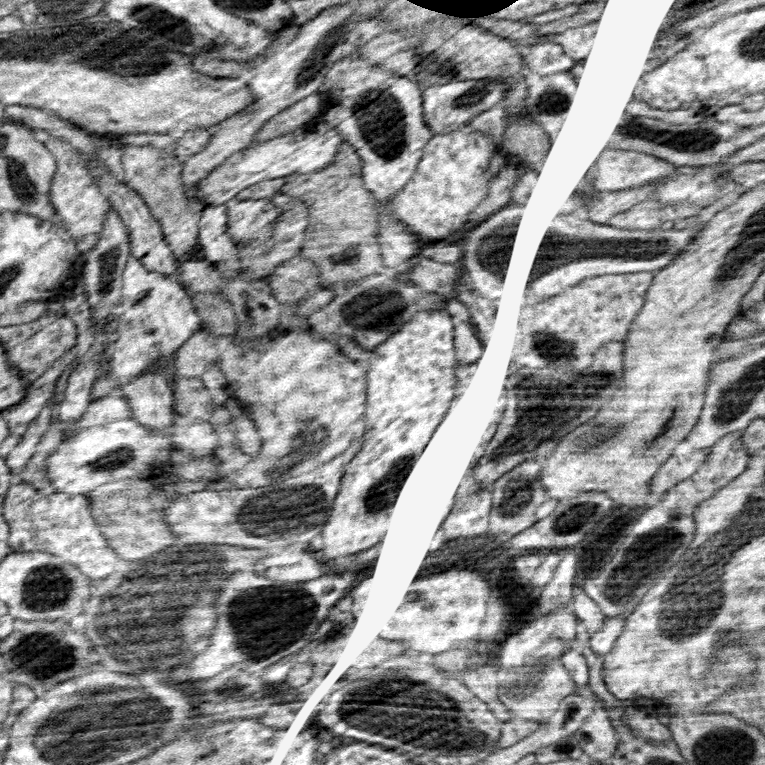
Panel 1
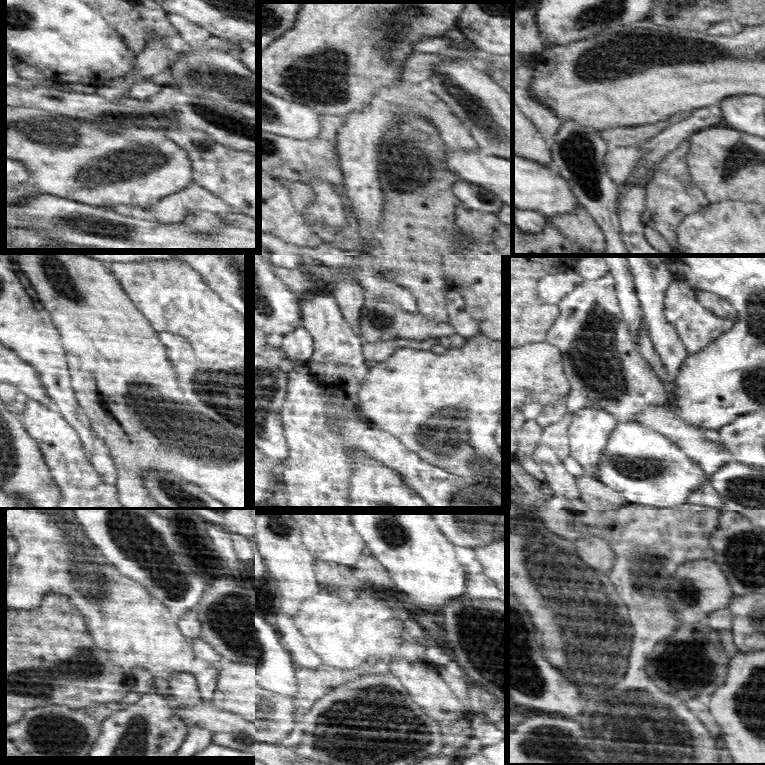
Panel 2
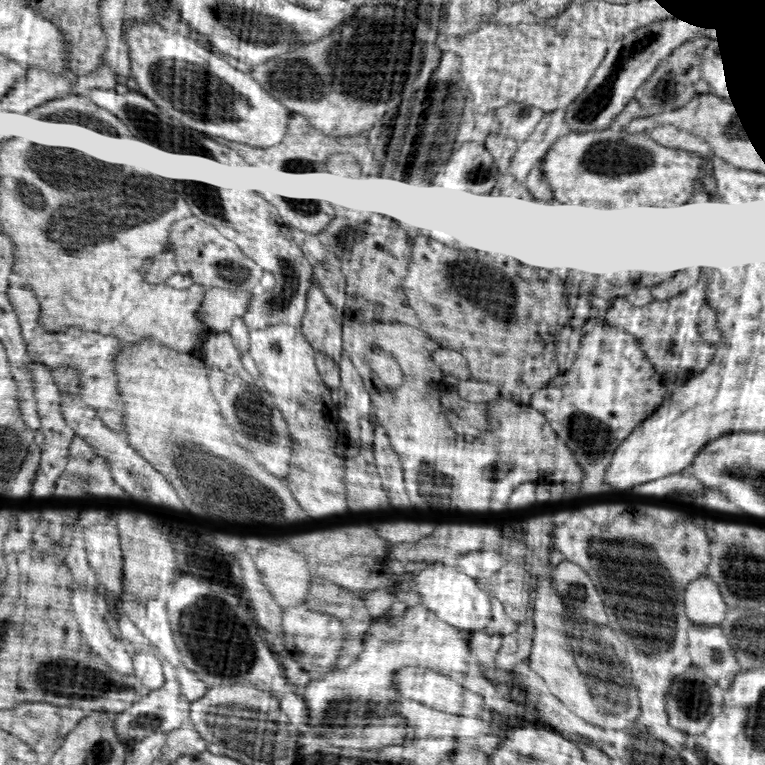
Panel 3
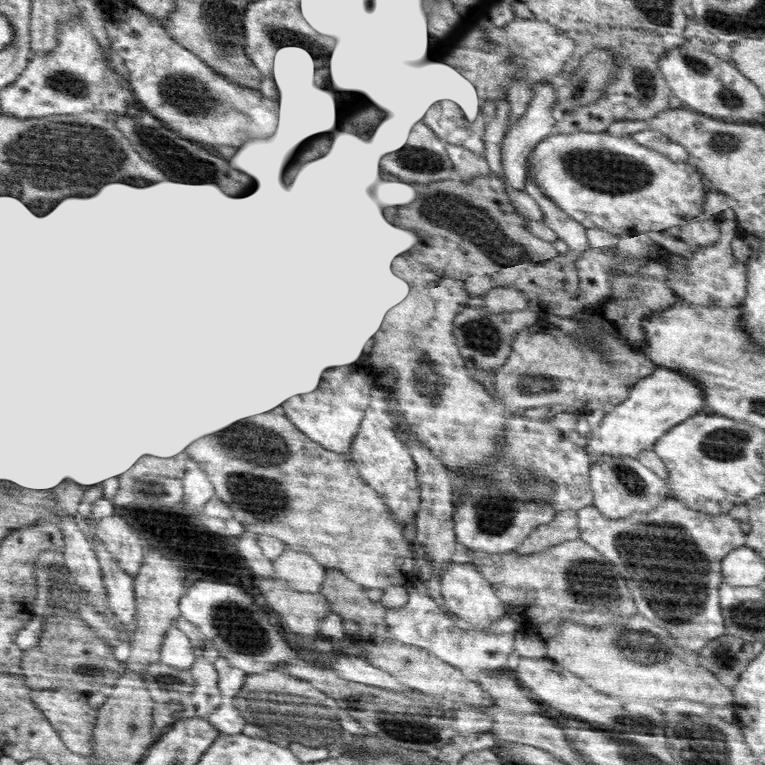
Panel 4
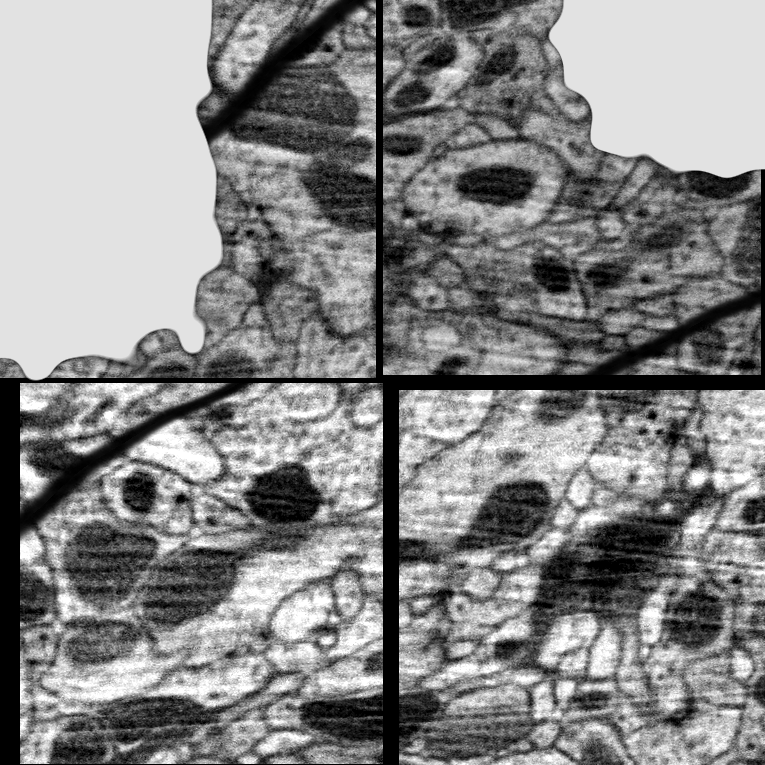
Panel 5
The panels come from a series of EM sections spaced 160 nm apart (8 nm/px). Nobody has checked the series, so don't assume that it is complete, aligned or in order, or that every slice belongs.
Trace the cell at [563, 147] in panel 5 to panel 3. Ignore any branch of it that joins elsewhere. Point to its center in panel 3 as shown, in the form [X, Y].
[598, 404]

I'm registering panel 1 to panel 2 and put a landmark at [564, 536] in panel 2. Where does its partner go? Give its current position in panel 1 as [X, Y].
[181, 536]

